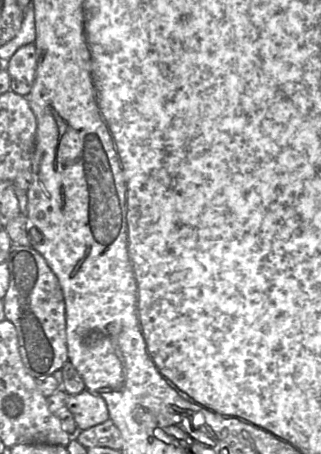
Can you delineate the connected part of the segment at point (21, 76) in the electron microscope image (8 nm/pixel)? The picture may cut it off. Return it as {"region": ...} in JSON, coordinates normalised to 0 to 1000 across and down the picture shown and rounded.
{"region":[[[106,95],[62,104],[28,130],[22,159],[31,170],[31,198],[84,214],[100,196],[115,141]]]}

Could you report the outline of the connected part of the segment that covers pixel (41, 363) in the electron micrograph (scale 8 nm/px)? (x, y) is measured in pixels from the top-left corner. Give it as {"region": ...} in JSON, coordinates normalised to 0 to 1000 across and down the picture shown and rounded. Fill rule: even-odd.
{"region":[[[37,537],[19,579],[28,632],[9,659],[16,703],[50,722],[62,784],[87,824],[109,835],[150,830],[212,795],[193,634],[140,570],[97,542]]]}

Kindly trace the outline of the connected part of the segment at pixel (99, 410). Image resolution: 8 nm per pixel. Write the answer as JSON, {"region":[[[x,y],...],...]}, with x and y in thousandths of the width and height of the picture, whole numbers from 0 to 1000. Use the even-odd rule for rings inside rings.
{"region":[[[274,859],[206,874],[206,894],[227,914],[243,949],[268,947],[340,923],[330,885]]]}

